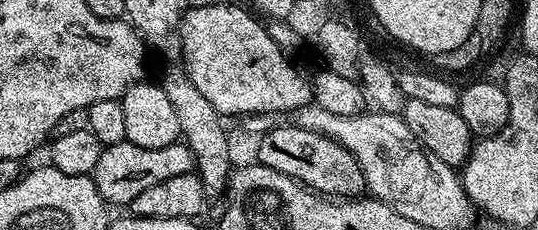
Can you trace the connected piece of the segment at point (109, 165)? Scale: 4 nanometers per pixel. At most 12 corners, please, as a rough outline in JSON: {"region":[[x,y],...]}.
{"region":[[185,143],[104,145],[94,171],[108,206],[196,172]]}

